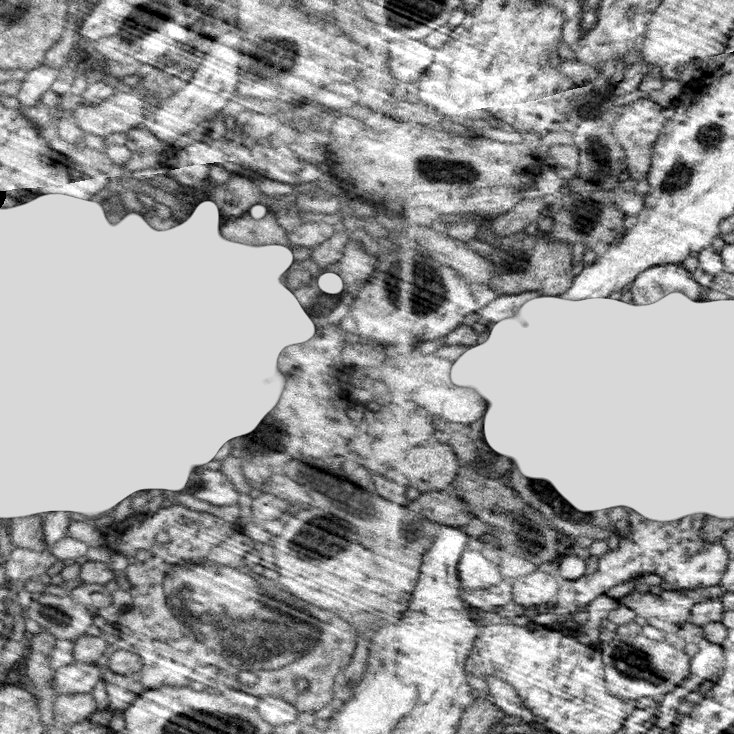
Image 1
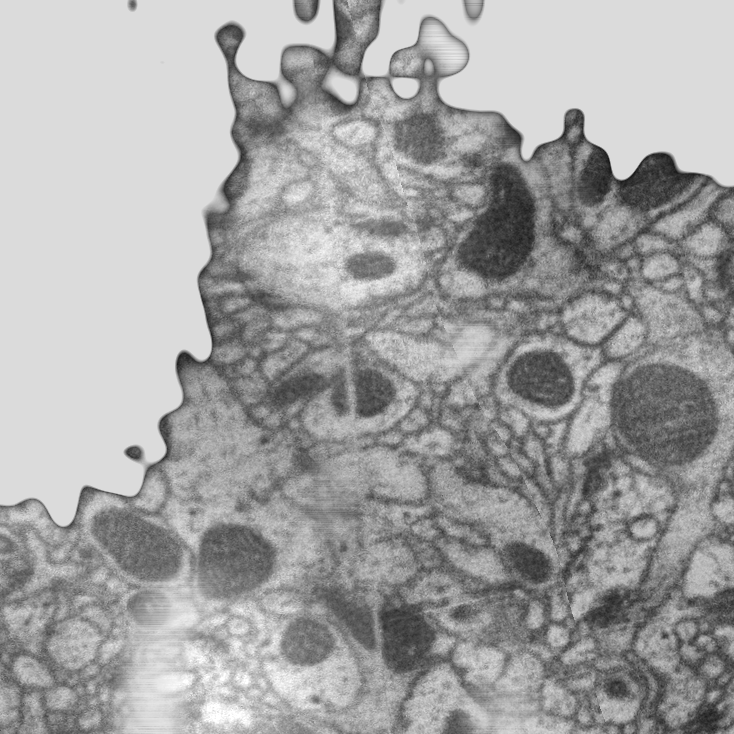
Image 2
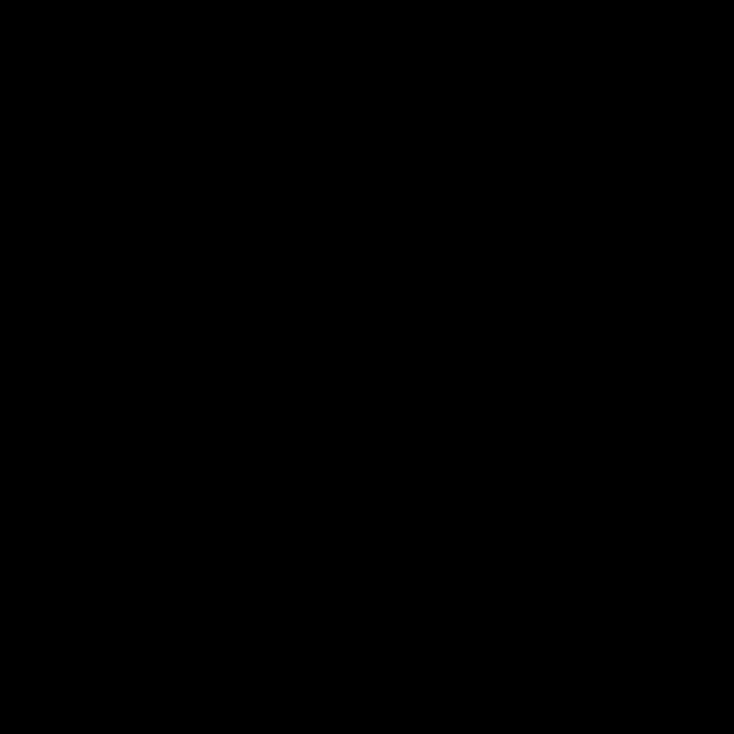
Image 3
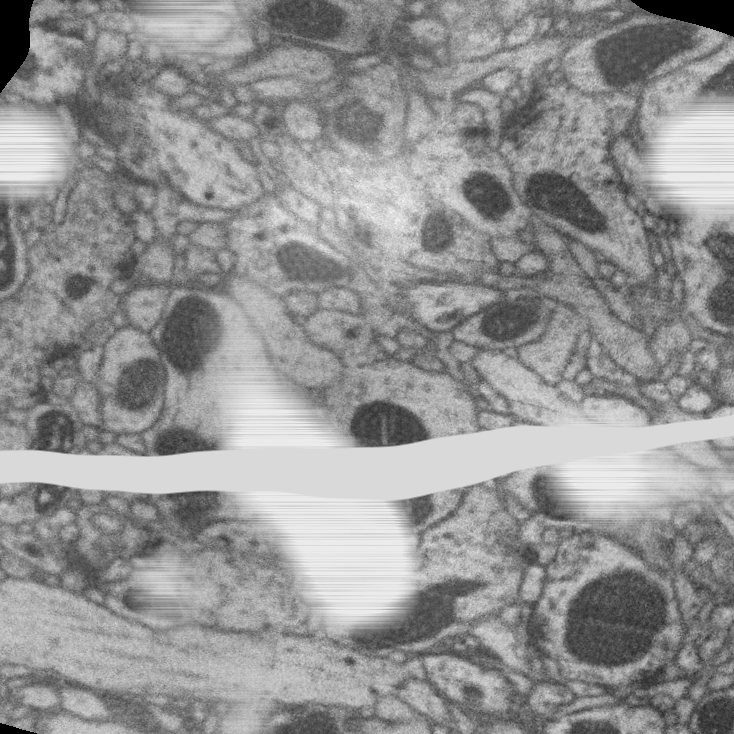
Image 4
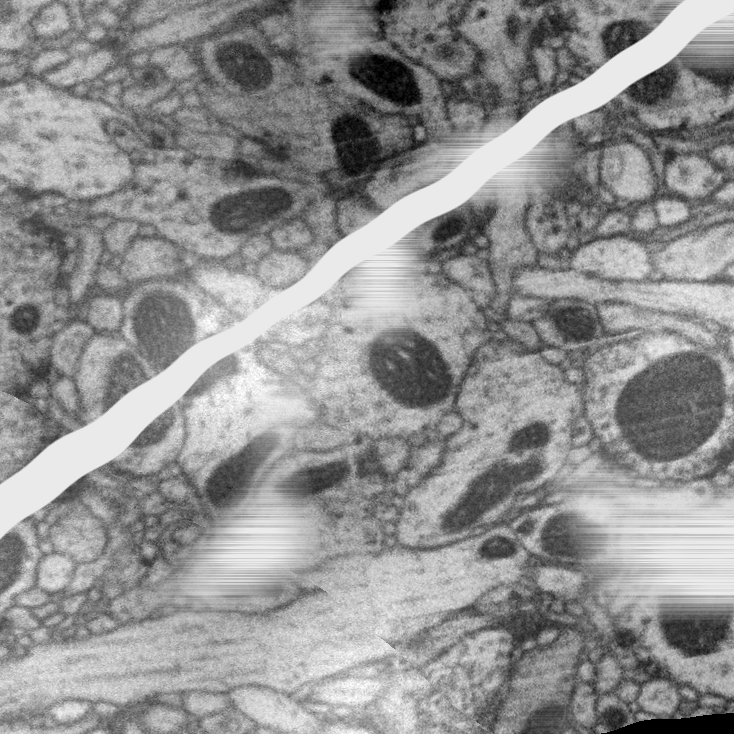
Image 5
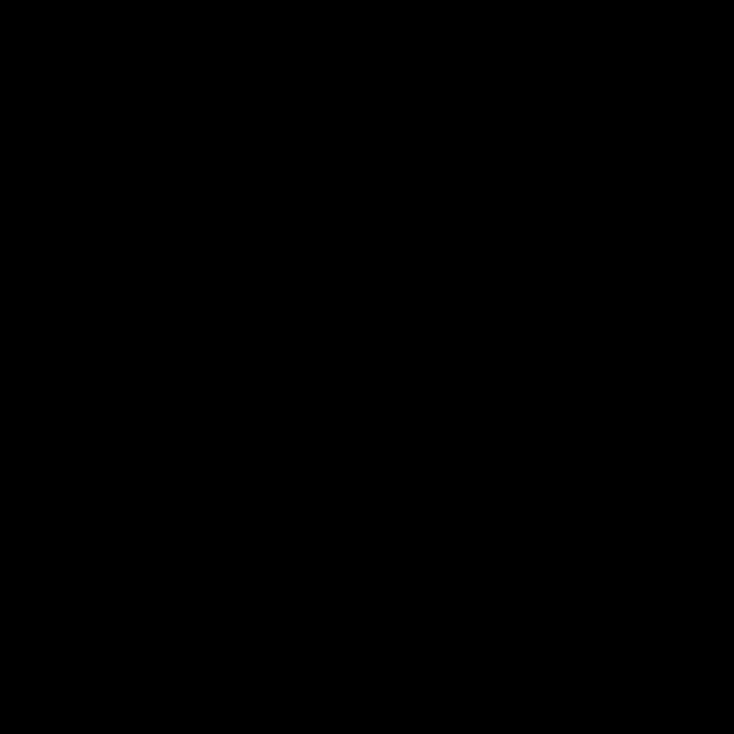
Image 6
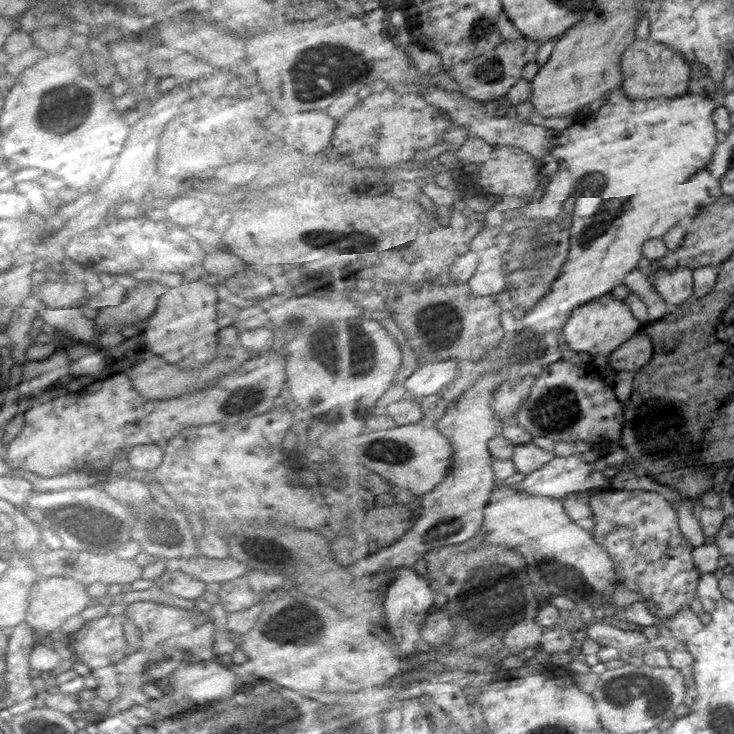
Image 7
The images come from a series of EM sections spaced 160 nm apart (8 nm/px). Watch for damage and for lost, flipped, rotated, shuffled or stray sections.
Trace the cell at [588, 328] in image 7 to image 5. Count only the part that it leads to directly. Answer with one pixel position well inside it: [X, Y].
[626, 259]

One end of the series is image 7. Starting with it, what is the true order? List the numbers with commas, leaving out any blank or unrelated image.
7, 1, 2, 4, 5

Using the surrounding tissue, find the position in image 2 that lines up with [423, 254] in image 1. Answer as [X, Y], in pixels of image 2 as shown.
[361, 351]

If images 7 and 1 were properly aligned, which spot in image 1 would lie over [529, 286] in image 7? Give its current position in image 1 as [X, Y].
[599, 239]

